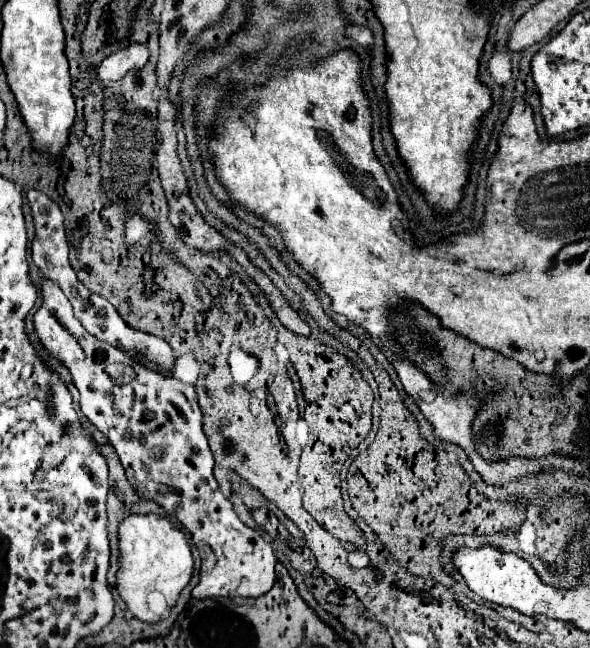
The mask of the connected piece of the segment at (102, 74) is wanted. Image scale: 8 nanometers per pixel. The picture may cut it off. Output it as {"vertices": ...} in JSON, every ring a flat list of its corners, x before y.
{"vertices":[[128,45,126,49,106,57,94,71,98,81,116,81,126,71,138,69,148,61,148,49,144,45]]}

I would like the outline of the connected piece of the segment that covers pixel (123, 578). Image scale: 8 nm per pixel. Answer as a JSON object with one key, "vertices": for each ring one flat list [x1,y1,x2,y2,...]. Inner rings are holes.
{"vertices":[[130,515,118,525,118,573,116,573,116,589,130,613,146,623,162,621,150,605,148,597,156,591,162,593,168,607,176,605,180,591,192,577,194,561,188,547,188,541,174,523,160,515]]}

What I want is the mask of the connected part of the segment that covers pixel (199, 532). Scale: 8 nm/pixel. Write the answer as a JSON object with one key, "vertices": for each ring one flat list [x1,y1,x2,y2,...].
{"vertices":[[42,279,40,285,42,307,36,319,38,341,42,343,46,355,58,359,72,375,72,381,82,397,82,413,90,419,90,423,106,435,108,443,114,447,120,463,126,471,130,485,144,499,158,503,166,515,172,515,184,529,190,531,192,541,202,557,202,573,206,579,200,579,192,589,192,597,208,599,208,597,260,597,274,585,274,565,276,555,272,545,262,539,262,535,250,527,246,527,238,515,232,511,232,503,222,495,218,483,212,475,214,457,208,447,206,435,202,431,202,413,196,401,194,385,186,385,174,377,164,377,142,363,134,363,122,351,116,351,108,343,92,337,80,321,76,321,72,313,70,301,64,297,62,289,48,279]]}

